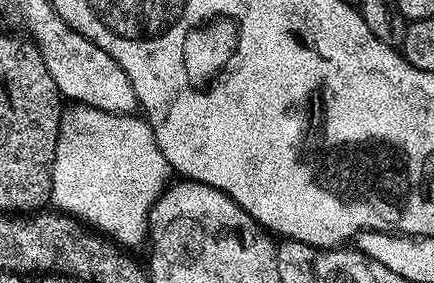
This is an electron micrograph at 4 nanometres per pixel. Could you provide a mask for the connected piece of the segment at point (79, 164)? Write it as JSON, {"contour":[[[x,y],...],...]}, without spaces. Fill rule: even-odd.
{"contour":[[[97,112],[84,125],[80,141],[57,144],[56,162],[52,165],[51,204],[61,213],[69,213],[85,225],[107,235],[124,247],[145,244],[148,237],[148,213],[169,180],[170,166],[162,151],[156,146],[156,138],[147,120],[123,113]]]}

